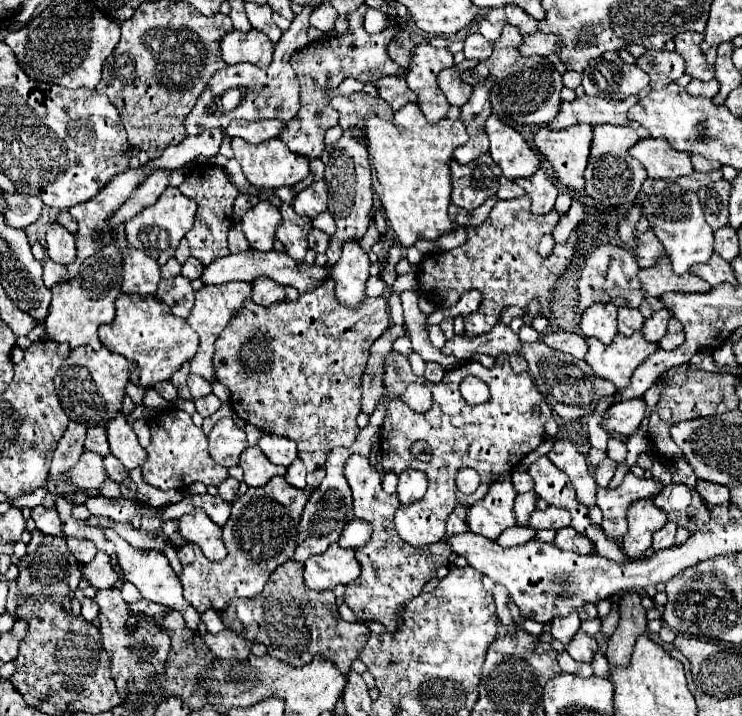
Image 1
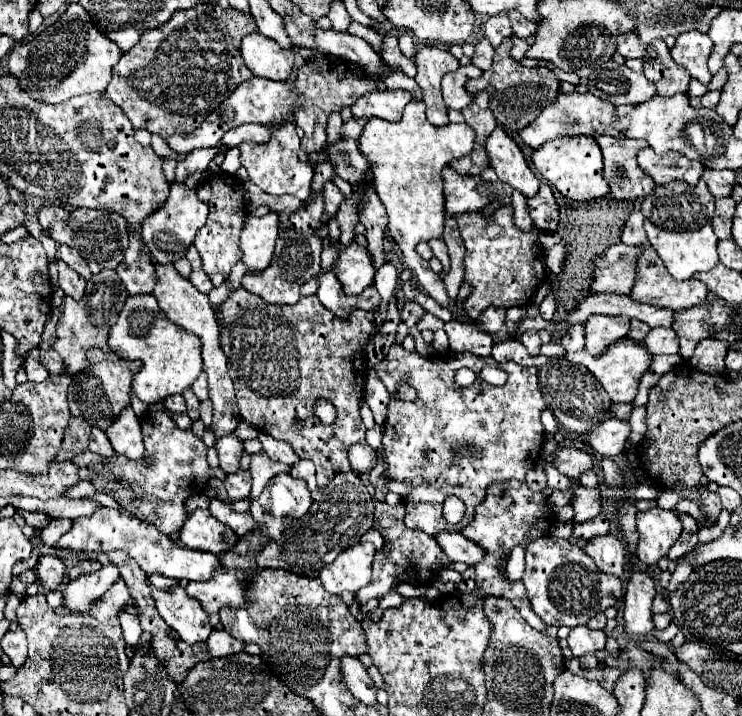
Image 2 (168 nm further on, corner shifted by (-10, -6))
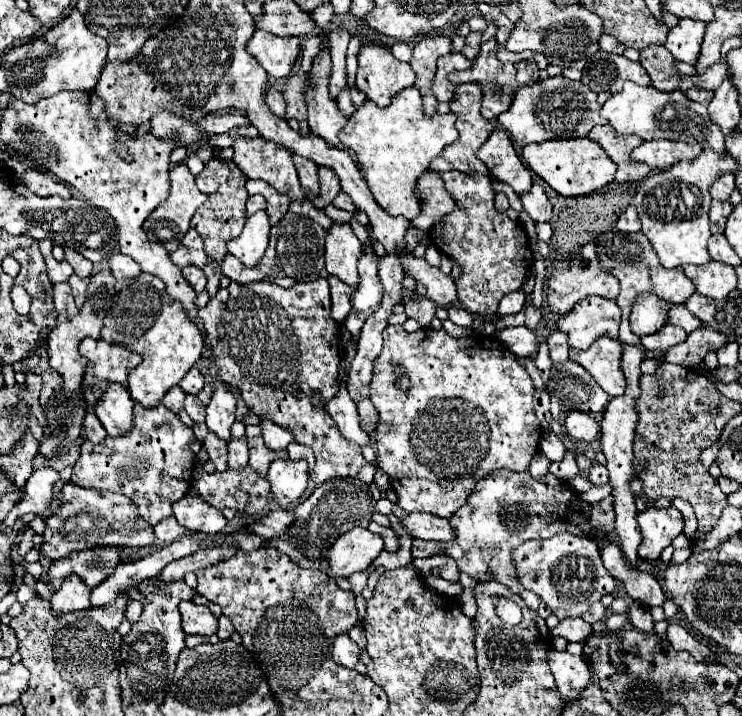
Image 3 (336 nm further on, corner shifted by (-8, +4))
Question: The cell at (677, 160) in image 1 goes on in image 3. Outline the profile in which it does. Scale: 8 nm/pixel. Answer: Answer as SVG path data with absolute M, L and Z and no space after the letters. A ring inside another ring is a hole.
M652 140L632 150L632 158L636 162L646 162L654 170L664 170L684 158L696 158L696 154L700 152L702 152L700 144L690 146L690 144L672 142L672 140Z

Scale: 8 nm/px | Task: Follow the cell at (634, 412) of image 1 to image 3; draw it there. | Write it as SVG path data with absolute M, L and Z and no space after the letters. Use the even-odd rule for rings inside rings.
M580 410L566 412L564 430L576 442L592 442L592 440L598 440L598 436L600 436L600 424L592 416L588 416Z

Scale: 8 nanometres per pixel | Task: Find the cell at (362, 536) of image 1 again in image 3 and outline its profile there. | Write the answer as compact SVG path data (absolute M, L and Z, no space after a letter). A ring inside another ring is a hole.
M371 520L370 526L368 526L368 530L372 530L372 532L378 532L378 534L382 536L384 540L384 550L389 552L396 552L398 550L398 537L391 527L380 526Z

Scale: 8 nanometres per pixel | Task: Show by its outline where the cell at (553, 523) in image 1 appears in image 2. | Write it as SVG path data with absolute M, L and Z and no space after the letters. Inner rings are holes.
M582 488L582 492L578 492L578 496L572 502L572 506L574 506L574 518L570 520L572 524L582 524L586 520L596 518L602 512L598 494L596 492L590 492L586 488Z

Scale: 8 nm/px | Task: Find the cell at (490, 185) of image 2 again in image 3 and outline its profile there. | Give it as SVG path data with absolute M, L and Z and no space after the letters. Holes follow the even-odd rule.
M424 172L416 182L416 196L420 200L420 214L410 220L414 228L430 230L442 216L454 210L452 196L444 190L438 172Z

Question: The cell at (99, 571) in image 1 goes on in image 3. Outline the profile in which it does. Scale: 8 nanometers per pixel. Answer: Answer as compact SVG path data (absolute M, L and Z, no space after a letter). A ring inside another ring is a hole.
M74 574L68 576L50 598L52 614L64 616L68 612L88 610L90 608L88 594L90 594L90 590L88 590L88 586L84 586L84 582L80 582L80 578L76 578Z

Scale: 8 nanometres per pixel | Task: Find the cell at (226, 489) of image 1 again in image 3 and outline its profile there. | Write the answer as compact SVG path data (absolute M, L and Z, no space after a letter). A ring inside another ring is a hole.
M230 438L228 442L228 466L246 466L248 464L248 446L246 438Z

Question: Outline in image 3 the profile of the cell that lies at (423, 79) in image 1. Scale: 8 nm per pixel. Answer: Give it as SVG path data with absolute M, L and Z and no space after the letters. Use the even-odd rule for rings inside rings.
M428 36L422 38L414 46L414 54L410 60L412 70L416 72L416 82L414 86L422 94L422 108L426 116L432 116L436 112L438 100L432 94L432 78L436 74L436 60L444 54L450 52L450 38L446 36Z

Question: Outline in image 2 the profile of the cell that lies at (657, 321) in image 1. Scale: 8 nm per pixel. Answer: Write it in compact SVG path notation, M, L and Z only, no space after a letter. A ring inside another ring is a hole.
M652 328L642 342L652 354L676 354L678 352L678 336L674 328Z

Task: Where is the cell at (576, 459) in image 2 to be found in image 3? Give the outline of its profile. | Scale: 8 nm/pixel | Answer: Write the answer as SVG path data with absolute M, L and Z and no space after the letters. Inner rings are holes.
M544 432L542 438L540 438L540 452L544 456L548 456L552 462L558 462L564 456L566 448L564 448L562 440L554 432Z

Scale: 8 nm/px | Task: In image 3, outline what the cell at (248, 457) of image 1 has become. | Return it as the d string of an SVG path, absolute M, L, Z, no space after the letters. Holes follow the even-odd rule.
M260 436L258 438L250 438L248 440L248 448L250 448L250 462L248 462L248 466L258 470L258 474L266 474L272 460L276 460L276 458L288 458L286 450L274 452L274 450L266 448L266 444L264 444L264 440Z

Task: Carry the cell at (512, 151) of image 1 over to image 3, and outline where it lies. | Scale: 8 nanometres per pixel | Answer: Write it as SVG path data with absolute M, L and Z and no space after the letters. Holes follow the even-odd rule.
M494 130L476 156L486 164L490 176L498 182L512 186L516 194L528 192L532 188L532 176L528 168L520 162L512 140L504 130Z

